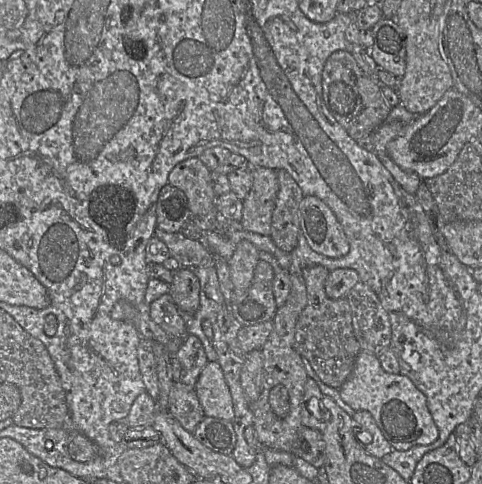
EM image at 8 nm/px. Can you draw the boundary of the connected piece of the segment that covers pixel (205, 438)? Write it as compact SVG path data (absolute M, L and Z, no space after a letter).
M205 416L193 435L215 452L232 455L236 446L236 433L231 421Z

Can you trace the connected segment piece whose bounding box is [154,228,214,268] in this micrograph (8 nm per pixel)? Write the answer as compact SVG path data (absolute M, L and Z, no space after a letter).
M156 228L154 235L163 241L170 255L184 268L214 265L214 256L204 243L185 237L181 232L168 233Z

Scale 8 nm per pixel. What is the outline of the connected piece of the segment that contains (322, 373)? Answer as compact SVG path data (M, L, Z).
M321 265L307 266L302 270L307 304L296 323L295 349L308 360L323 383L339 389L351 374L361 348L354 336L348 301L346 298L331 299L326 295L325 281L329 273Z

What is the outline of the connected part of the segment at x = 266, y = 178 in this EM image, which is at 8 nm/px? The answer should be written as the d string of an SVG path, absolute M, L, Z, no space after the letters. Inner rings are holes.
M264 167L252 168L253 183L242 201L242 230L269 236L272 214L279 191L277 170Z

